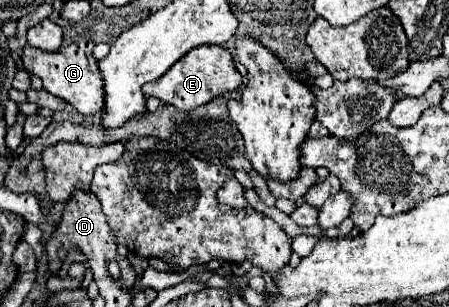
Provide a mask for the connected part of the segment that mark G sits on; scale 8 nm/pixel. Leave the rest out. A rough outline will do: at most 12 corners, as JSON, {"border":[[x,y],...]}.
{"border":[[92,41],[24,47],[28,73],[82,115],[104,111]]}

